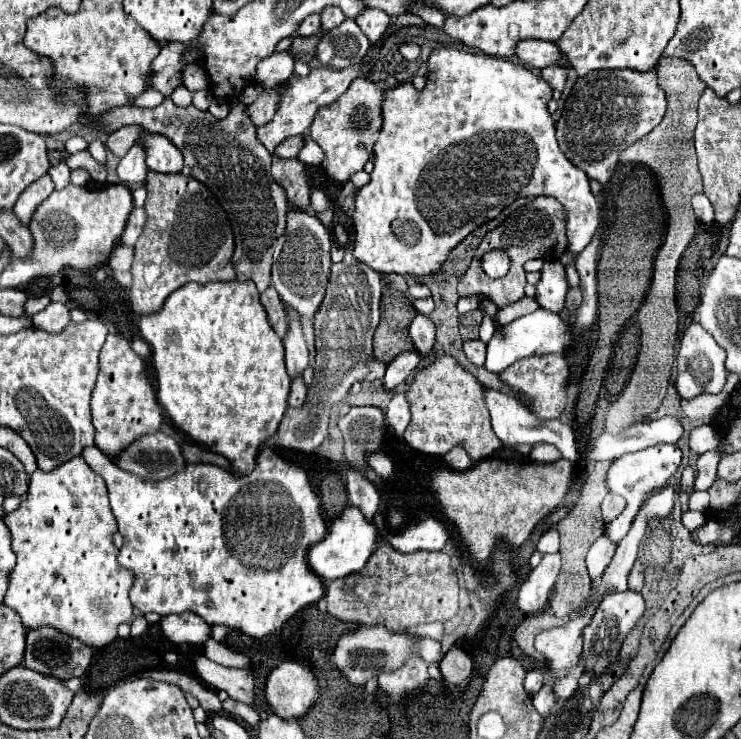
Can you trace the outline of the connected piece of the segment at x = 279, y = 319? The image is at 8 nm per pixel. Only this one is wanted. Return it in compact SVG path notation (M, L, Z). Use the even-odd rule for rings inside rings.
M270 286L266 292L260 294L260 302L264 304L266 314L268 314L268 320L270 320L272 328L276 330L276 334L278 334L280 338L286 338L286 328L288 328L286 306L284 306L284 302L280 300L278 292Z

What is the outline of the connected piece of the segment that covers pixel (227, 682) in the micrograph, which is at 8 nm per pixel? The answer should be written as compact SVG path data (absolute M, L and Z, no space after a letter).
M198 656L194 664L196 664L196 672L208 686L216 690L226 690L230 698L258 710L256 694L254 694L254 674L250 670L220 666L216 662L210 662L206 656Z

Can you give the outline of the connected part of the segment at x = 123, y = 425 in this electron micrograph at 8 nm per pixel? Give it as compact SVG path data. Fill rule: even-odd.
M108 334L100 350L100 372L92 392L90 408L96 428L96 446L112 462L118 462L122 450L126 450L132 444L132 440L138 440L146 434L154 434L160 430L162 408L146 376L146 364L130 348L130 342L120 334Z

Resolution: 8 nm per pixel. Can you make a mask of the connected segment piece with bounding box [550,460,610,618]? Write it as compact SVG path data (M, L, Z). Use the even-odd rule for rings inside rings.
M608 460L596 462L594 470L590 472L590 476L586 478L584 486L582 486L582 494L576 502L576 506L572 508L572 512L560 520L558 524L558 532L560 532L560 556L562 556L562 570L558 574L556 586L554 586L554 596L550 598L550 608L558 618L568 618L572 612L576 612L584 600L590 596L590 576L584 564L586 552L590 548L590 544L594 540L598 540L598 536L604 534L604 520L598 514L600 510L600 502L604 500L604 496L610 492L606 488L606 472L610 468Z

